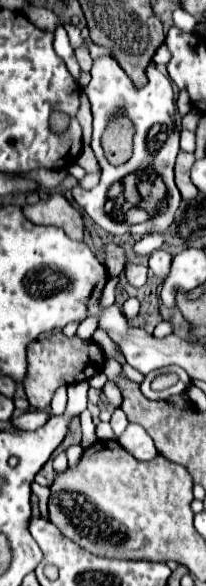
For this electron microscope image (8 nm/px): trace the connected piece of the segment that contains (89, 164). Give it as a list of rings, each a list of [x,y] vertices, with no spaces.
[[[83,147],[83,151],[81,151],[81,155],[79,155],[77,163],[79,163],[87,173],[91,173],[91,171],[97,171],[97,169],[99,169],[99,163],[97,163],[97,159],[95,159],[95,155],[93,155],[93,149],[91,149],[91,147]]]

